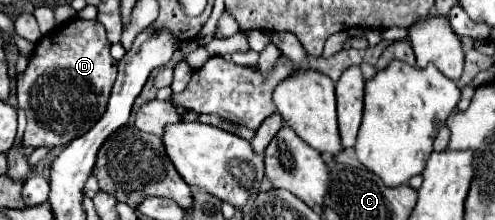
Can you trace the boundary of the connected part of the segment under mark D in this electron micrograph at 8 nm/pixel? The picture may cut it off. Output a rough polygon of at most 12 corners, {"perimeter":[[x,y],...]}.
{"perimeter":[[79,17],[17,77],[23,147],[65,147],[101,119],[117,75]]}

